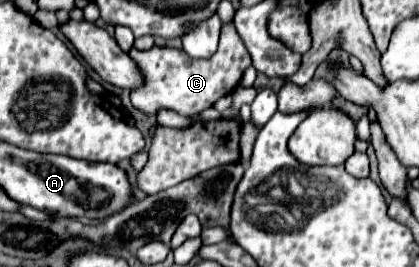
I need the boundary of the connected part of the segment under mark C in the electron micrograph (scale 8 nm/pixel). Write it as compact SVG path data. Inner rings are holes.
M224 23L220 33L220 47L208 59L190 59L182 49L174 47L158 47L154 45L148 51L140 51L136 47L130 49L130 57L142 65L142 73L146 73L146 87L138 91L130 91L132 107L142 111L144 115L156 115L160 109L172 109L184 117L196 117L204 109L212 107L220 97L230 95L244 75L244 71L252 65L252 57L244 47L240 35L236 33L234 23Z

